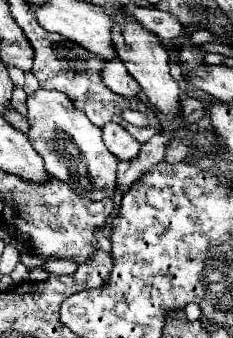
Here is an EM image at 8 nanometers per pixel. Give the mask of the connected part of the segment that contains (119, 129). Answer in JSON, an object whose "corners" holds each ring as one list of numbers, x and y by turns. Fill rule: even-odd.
{"corners":[[105,124,103,140,109,152,117,156,117,160,133,160,135,156,139,156,141,144,121,124]]}

